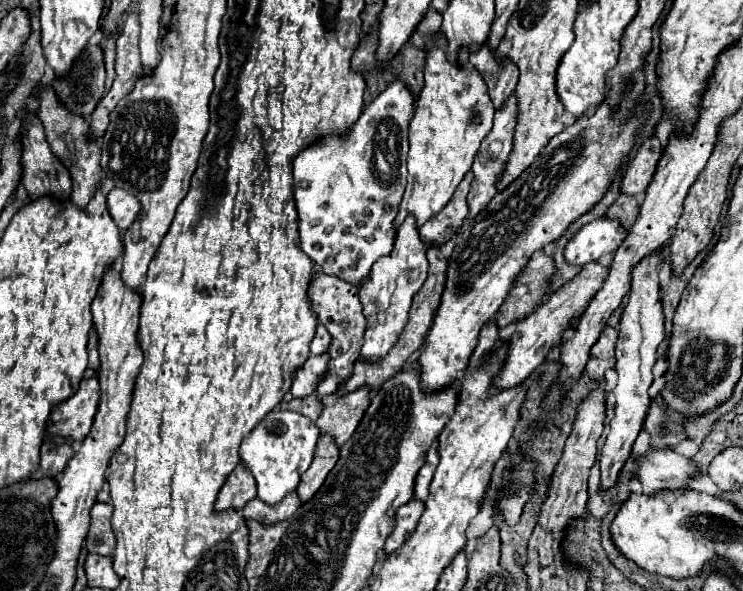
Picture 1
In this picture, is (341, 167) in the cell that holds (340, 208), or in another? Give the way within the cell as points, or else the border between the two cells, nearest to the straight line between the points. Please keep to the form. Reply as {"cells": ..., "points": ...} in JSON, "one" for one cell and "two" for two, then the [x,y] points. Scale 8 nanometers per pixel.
{"cells":"one","points":[[340,188]]}

